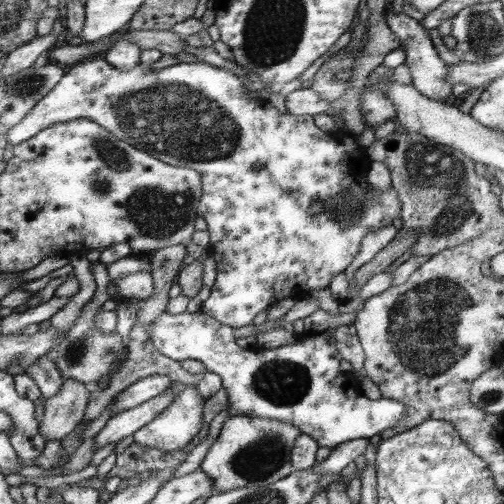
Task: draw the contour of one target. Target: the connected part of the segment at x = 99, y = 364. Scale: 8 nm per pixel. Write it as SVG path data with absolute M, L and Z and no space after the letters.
M100 261L91 262L92 274L94 276L97 290L93 299L84 305L79 319L75 325L56 343L56 346L50 350L51 359L56 363L56 368L61 372L63 378L73 378L78 382L91 386L105 374L108 374L117 362L119 354L127 348L127 341L116 331L113 333L103 333L95 324L94 317L101 310L102 304L108 300L106 287L112 282L109 278L107 267Z

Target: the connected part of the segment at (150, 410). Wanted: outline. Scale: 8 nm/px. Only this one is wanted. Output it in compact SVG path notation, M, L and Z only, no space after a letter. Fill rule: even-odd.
M166 390L134 408L112 415L111 420L106 422L106 426L94 437L93 450L97 451L107 444L119 443L127 436L132 436L140 428L150 424L158 412L171 403L171 400L174 400L173 390Z

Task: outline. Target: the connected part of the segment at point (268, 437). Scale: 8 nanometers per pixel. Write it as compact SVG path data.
M235 414L224 421L199 468L213 480L216 493L254 484L269 485L294 471L291 452L300 435L292 424Z

